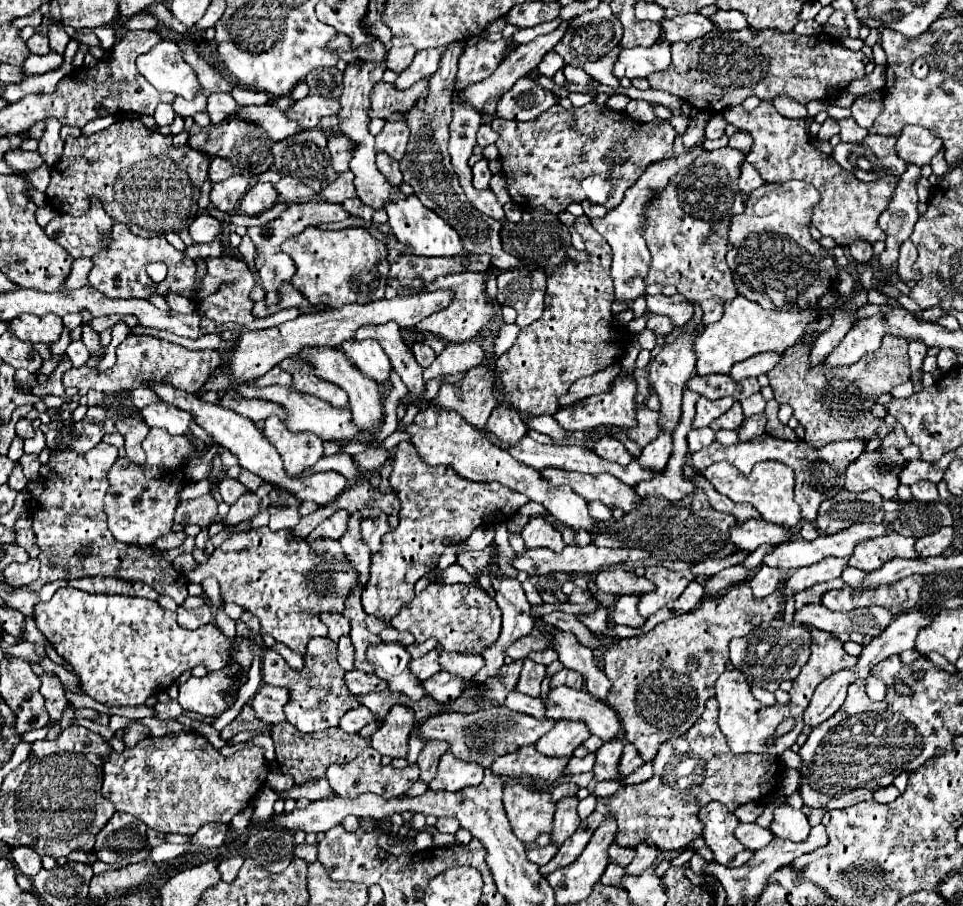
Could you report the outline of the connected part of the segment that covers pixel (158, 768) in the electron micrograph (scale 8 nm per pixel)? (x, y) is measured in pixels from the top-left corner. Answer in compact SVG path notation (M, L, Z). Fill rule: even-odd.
M170 733L160 739L146 737L122 753L108 753L102 795L114 803L116 811L142 819L154 831L194 835L206 823L230 823L258 795L266 775L264 749L258 745L224 757L202 735Z

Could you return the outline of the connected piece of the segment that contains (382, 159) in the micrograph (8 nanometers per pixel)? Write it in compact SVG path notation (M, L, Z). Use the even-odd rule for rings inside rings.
M378 153L378 171L380 171L392 185L396 185L396 187L402 183L400 163L394 161L388 153Z

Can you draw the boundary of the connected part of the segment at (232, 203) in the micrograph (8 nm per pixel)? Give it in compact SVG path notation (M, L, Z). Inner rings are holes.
M232 175L226 181L214 183L210 191L210 201L218 211L234 211L242 199L242 195L248 191L250 181L242 175Z

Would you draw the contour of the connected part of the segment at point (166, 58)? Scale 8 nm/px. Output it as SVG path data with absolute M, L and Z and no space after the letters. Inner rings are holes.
M170 39L160 41L150 49L150 53L140 55L136 65L138 73L144 75L158 91L170 91L192 99L200 89L196 73L182 57L182 49Z

